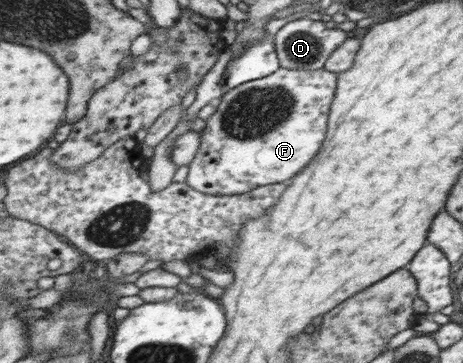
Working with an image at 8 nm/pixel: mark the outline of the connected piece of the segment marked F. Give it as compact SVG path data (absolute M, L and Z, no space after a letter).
M278 67L275 72L239 83L223 92L215 112L199 132L200 143L187 164L186 183L197 192L209 196L235 196L275 182L283 182L303 170L317 154L323 136L329 104L336 87L336 73L317 70L289 70Z

